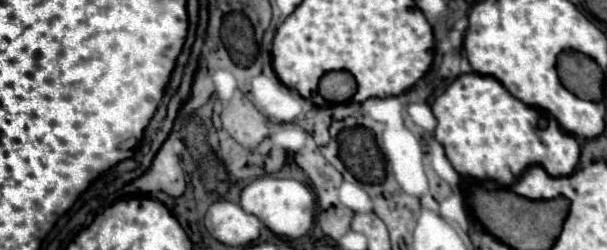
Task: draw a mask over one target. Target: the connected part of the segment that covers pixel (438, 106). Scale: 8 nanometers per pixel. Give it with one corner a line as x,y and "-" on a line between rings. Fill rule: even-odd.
476,72
458,76
430,108
438,120
434,138
444,146
446,158
460,176
476,180
492,178
510,186
528,166
542,166
550,176
568,176
578,164
580,144
576,138
564,132
552,116
548,124
544,114
540,116
536,108
514,98
492,76

